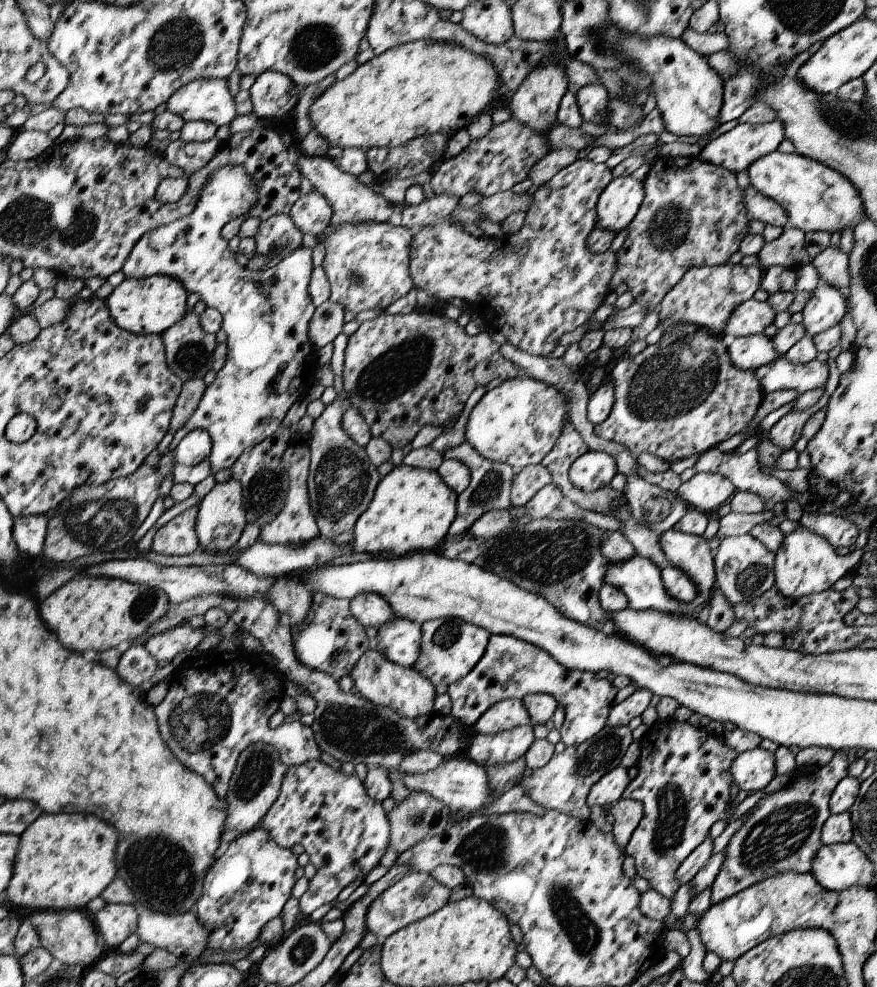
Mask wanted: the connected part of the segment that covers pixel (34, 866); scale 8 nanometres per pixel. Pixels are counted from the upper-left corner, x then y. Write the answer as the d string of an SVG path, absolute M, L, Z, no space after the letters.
M42 813L21 836L14 876L3 896L14 906L41 909L85 910L88 903L102 894L118 876L116 830L92 814Z

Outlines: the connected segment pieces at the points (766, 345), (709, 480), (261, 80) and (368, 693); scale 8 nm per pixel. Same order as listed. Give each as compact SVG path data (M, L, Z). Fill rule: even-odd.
M764 333L728 340L730 361L741 370L754 370L781 358Z
M697 473L684 482L676 493L689 508L713 515L736 492L734 484L720 474Z
M267 71L256 77L249 90L253 112L261 118L284 122L299 102L300 89L284 74Z
M373 647L360 656L358 663L354 664L354 668L350 670L350 676L359 696L374 704L392 708L404 718L420 718L420 716L430 714L430 710L433 710L437 694L432 682L414 668L393 664Z

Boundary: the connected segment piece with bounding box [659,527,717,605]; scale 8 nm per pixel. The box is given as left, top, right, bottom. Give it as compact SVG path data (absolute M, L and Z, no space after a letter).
M675 527L659 535L660 548L664 550L669 565L684 570L692 578L699 593L697 602L706 605L714 584L717 584L714 552L710 550L709 542L702 536L687 534Z

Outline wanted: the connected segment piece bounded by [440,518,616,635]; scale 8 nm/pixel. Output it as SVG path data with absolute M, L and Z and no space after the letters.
M516 518L512 522L512 528L500 532L498 536L490 538L476 538L469 532L456 534L452 538L445 538L440 545L440 554L450 560L462 560L467 564L480 566L483 570L488 570L493 574L498 574L500 578L506 578L514 582L523 590L528 590L533 594L538 594L546 598L558 612L568 619L585 623L590 628L596 628L604 634L615 634L614 622L608 618L608 612L600 606L599 591L604 584L604 574L610 566L609 559L602 554L600 542L606 530L596 528L584 520L554 520L550 518L533 519L528 524L519 524Z

